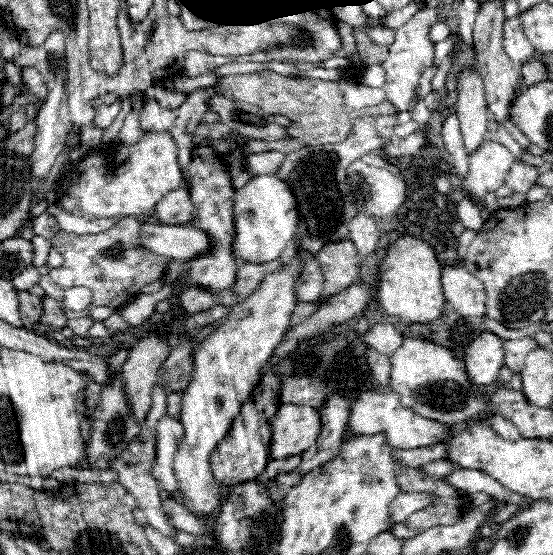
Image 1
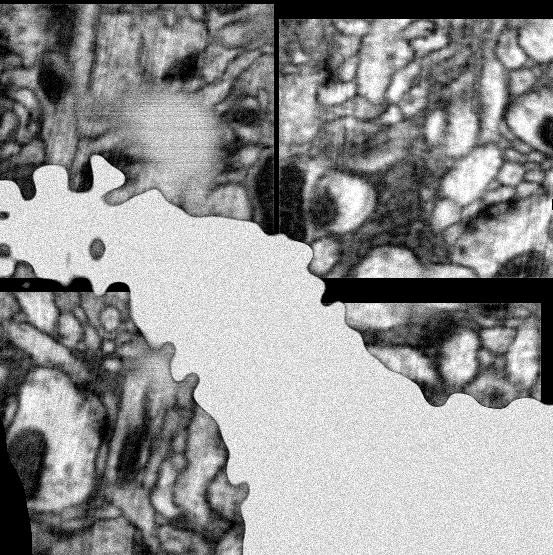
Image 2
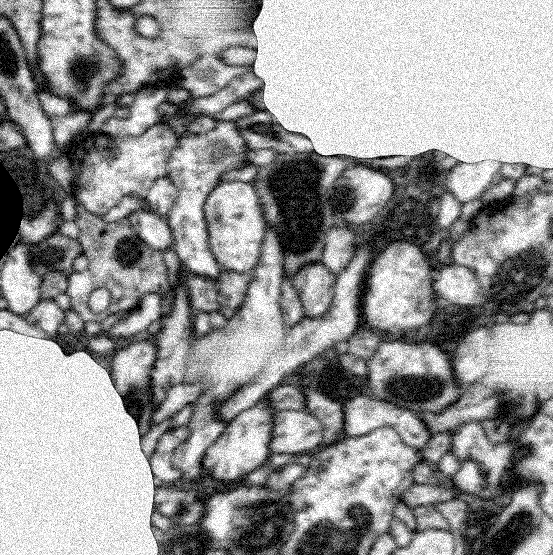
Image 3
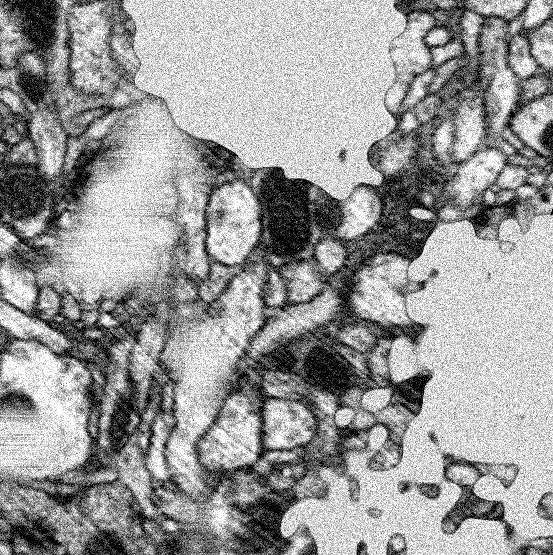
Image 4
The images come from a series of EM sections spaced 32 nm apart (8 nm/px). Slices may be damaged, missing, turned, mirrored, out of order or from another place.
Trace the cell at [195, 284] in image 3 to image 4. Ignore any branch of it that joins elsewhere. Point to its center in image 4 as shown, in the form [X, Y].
[184, 289]

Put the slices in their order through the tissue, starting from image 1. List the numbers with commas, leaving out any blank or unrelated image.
1, 4, 2, 3

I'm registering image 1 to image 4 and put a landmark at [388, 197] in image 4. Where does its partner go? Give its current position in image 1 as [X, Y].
[409, 179]

